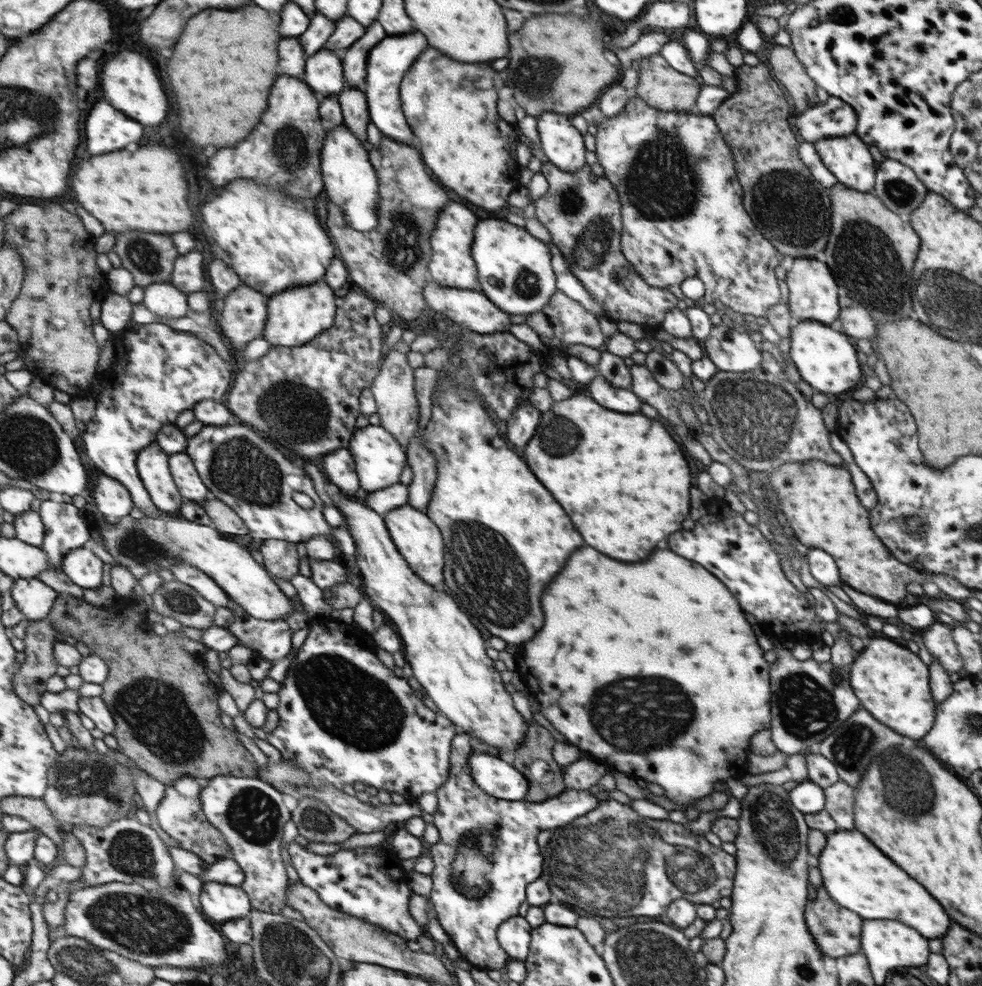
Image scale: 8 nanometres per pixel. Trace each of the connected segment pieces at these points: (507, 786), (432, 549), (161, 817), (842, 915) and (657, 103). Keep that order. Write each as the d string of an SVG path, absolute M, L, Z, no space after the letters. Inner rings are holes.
M473 753L469 757L469 770L476 784L489 796L514 801L523 799L527 793L525 777L497 756Z
M407 504L393 508L383 514L384 524L388 526L396 548L400 550L401 556L408 562L413 572L425 581L425 584L433 584L433 588L445 588L441 578L441 566L443 566L443 542L439 536L439 528L421 514L419 509L411 508Z
M185 776L167 783L164 796L156 809L156 818L159 827L171 837L179 848L189 850L200 857L203 862L212 865L221 858L227 858L229 842L224 840L221 830L208 822L205 814L204 801L201 800L201 791L207 788L209 779Z
M819 886L815 888L815 898L809 900L808 906L804 911L807 921L808 931L812 933L816 943L820 947L821 953L825 958L832 961L835 957L845 956L859 952L859 928L861 928L861 918L855 912L849 912L841 905L837 906L835 900L828 894L828 890Z
M659 54L639 60L636 95L663 112L691 110L699 92L699 82L685 73L675 72Z

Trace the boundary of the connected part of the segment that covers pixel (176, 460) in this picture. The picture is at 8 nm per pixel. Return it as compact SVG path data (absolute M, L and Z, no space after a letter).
M186 452L177 453L169 457L172 466L172 474L176 479L176 486L185 500L204 503L211 496L211 490L205 484L196 465Z

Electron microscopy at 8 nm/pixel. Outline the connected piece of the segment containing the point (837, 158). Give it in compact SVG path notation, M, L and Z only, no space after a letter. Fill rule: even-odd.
M854 133L849 136L815 140L812 143L825 168L839 183L857 192L870 192L873 186L873 158L867 146Z

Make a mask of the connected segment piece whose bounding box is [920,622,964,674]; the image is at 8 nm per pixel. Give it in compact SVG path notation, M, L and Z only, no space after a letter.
M938 622L929 625L929 628L921 632L923 646L931 656L939 660L939 664L947 670L947 674L957 673L959 668L964 668L964 660L956 648L956 642L952 636L952 626Z

